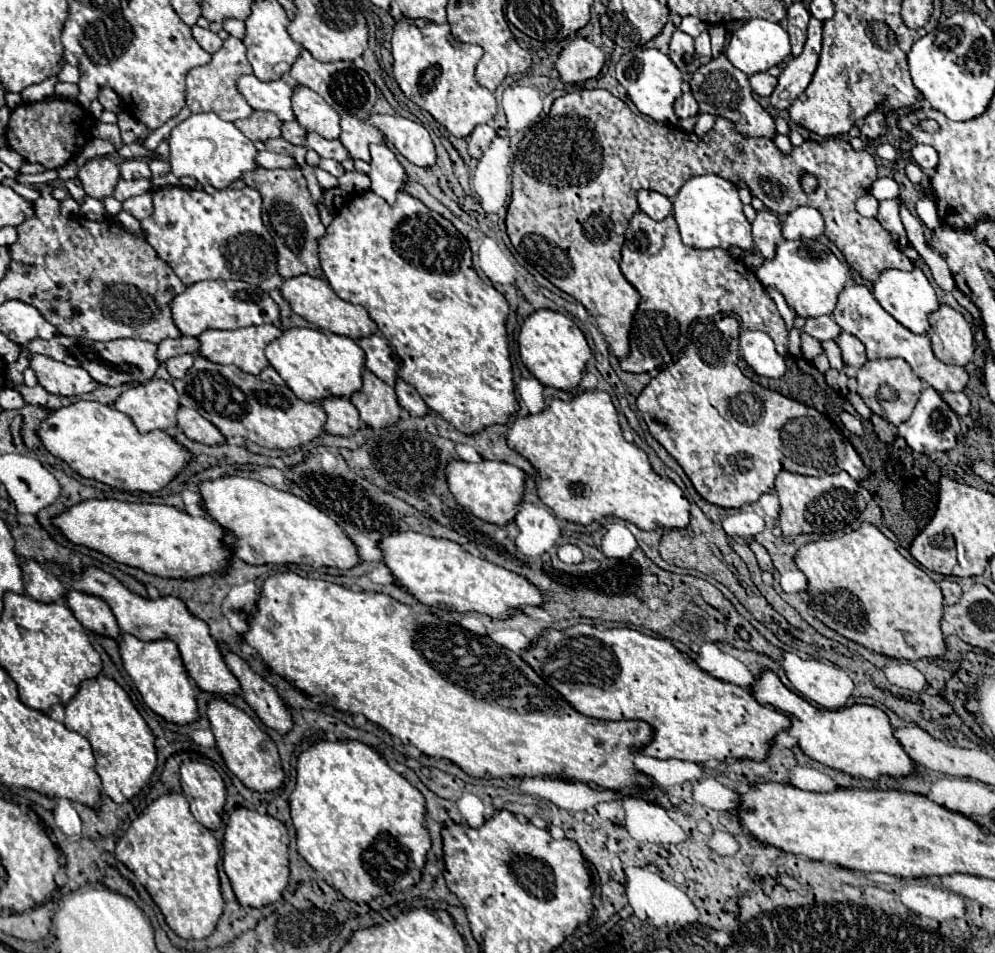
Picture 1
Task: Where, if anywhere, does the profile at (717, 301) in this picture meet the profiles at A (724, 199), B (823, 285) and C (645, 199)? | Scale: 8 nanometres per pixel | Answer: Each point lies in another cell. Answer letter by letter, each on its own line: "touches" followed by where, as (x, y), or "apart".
A: touches (690, 245)
B: touches (759, 280)
C: touches (652, 217)

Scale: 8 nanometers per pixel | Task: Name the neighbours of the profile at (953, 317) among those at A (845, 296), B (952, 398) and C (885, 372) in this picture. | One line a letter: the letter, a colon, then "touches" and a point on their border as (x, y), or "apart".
A: touches (937, 357)
B: apart
C: apart

